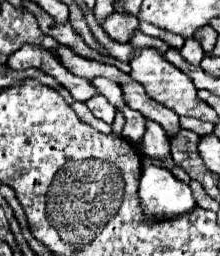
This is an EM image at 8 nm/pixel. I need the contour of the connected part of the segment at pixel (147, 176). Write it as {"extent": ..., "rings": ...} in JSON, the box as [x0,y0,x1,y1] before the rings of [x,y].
{"extent":[139,156,195,220],"rings":[[[147,156],[143,158],[139,196],[143,212],[149,220],[175,218],[193,210],[195,206],[189,184],[177,180],[167,168],[151,164]]]}

